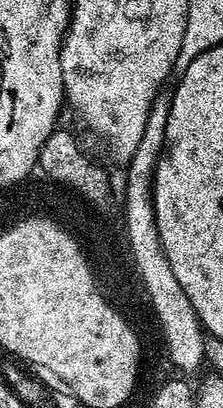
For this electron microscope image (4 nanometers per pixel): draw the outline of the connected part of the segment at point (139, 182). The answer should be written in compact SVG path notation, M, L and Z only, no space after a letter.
M165 84L154 96L154 104L150 106L150 116L146 116L146 132L142 132L142 140L138 140L138 148L134 148L134 156L126 164L128 179L124 182L122 217L125 241L134 250L136 262L146 280L145 284L148 284L148 289L152 292L156 316L166 330L165 344L167 344L169 358L177 371L182 370L181 373L187 374L186 372L194 372L200 366L203 367L206 334L200 323L200 317L194 312L193 304L187 299L186 292L178 284L174 272L170 269L170 262L166 259L165 250L162 248L161 237L158 236L152 200L152 177L156 174L156 165L164 150L166 120L170 120L172 91L173 87Z

